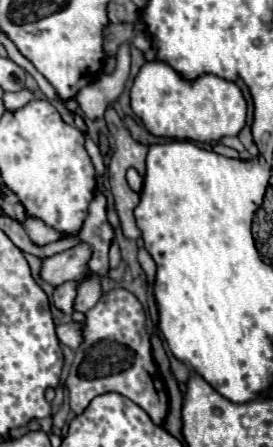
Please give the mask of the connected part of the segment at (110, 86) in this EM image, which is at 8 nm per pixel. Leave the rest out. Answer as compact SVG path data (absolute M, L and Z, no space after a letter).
M122 45L118 55L118 67L114 69L114 73L100 75L96 81L78 91L76 101L80 109L86 113L86 117L96 119L104 115L108 103L114 103L120 97L124 83L128 79L128 71L130 71L130 49L128 45Z

